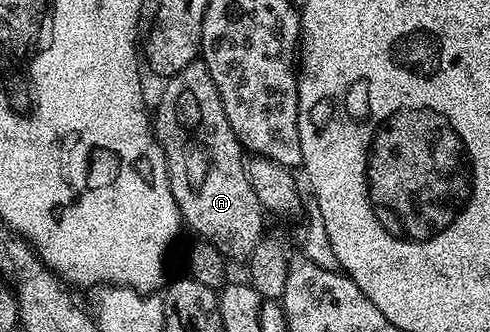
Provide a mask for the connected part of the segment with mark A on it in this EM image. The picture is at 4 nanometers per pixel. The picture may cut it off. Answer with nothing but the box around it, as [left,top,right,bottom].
[153,60,264,260]

